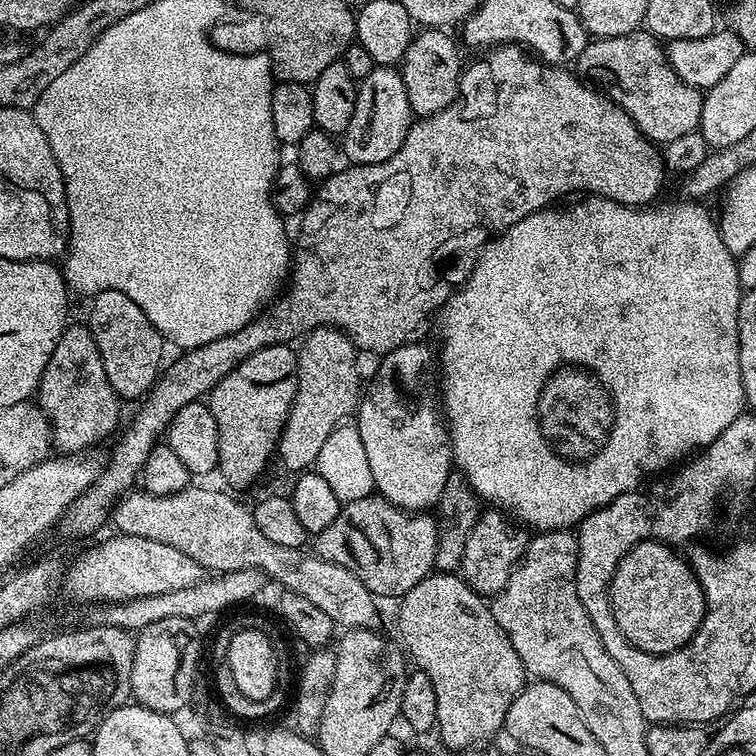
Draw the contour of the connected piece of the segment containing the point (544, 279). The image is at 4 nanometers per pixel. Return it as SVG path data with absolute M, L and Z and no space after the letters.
M589 195L587 198L581 200L584 200L581 204L572 204L569 208L556 208L560 206L544 208L541 212L535 212L526 218L522 218L522 222L514 222L506 231L491 237L475 257L472 272L469 274L468 279L459 285L460 289L445 302L444 309L440 312L441 344L440 352L438 348L438 384L442 389L442 416L446 421L448 439L452 441L452 458L455 467L464 472L469 486L481 501L486 502L486 500L489 500L492 503L489 505L511 514L521 525L527 526L536 532L553 532L559 528L565 530L575 529L580 521L585 516L589 516L594 510L606 506L611 500L618 498L622 494L637 491L649 478L663 473L665 471L663 468L667 464L673 463L672 465L675 465L677 462L683 461L693 450L707 448L708 444L714 442L714 438L718 434L722 434L722 430L726 430L726 426L730 426L730 422L734 422L734 418L741 416L746 408L744 391L742 390L742 370L738 362L740 266L737 257L733 256L730 250L726 250L726 242L722 242L720 225L714 219L714 216L711 216L703 208L704 204L700 202L679 202L680 204L657 203L655 206L629 206L608 200L605 196L594 195Z

